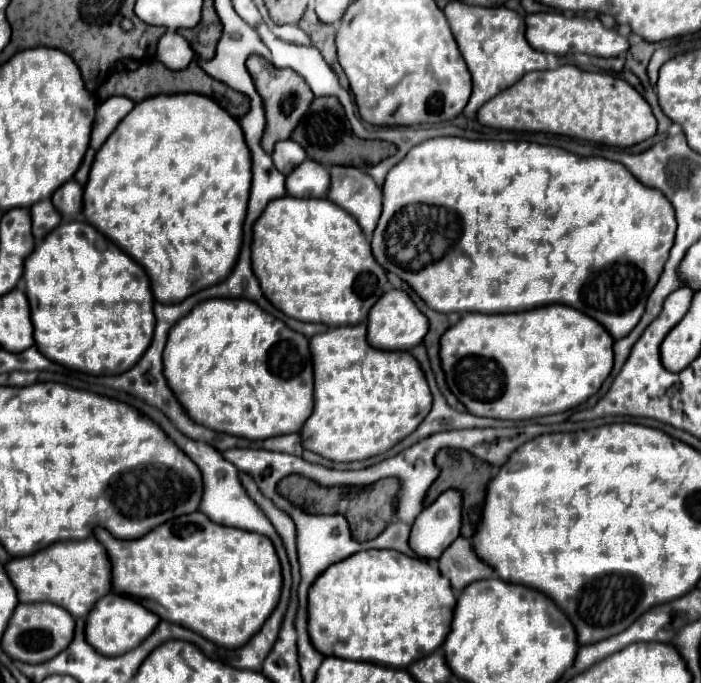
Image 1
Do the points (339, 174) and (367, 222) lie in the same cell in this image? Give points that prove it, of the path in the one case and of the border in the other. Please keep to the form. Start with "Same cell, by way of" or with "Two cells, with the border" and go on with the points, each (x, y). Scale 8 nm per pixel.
Same cell, by way of (337, 191), (347, 205), (366, 221)

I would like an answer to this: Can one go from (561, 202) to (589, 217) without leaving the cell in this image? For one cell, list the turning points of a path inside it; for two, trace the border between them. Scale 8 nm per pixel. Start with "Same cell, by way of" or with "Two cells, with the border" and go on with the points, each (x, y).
Same cell, by way of (586, 213)

